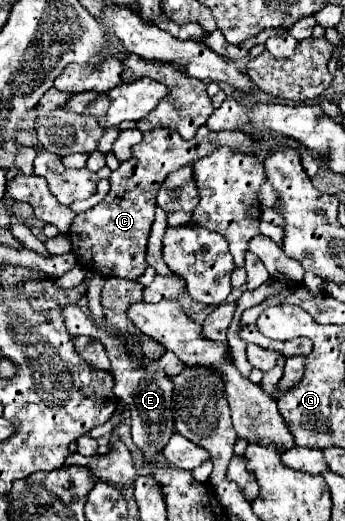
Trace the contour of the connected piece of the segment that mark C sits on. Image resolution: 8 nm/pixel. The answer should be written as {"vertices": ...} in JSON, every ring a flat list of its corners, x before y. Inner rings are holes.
{"vertices":[[201,126,191,140,183,140,177,132,165,128,155,128,153,132,143,136,143,142,131,148,131,160,123,160,119,168,111,172,111,190,103,198,103,202,75,216,69,228,69,240,77,262,83,264,87,270,101,272,105,278,117,276,125,280,137,280,147,268,143,252,147,248,147,236,155,218,155,198,159,186,169,172,179,170,185,164,195,164,195,160,215,152,221,146,227,146,233,152,255,154,263,146,263,140,257,140,241,130,213,132,205,126]]}

